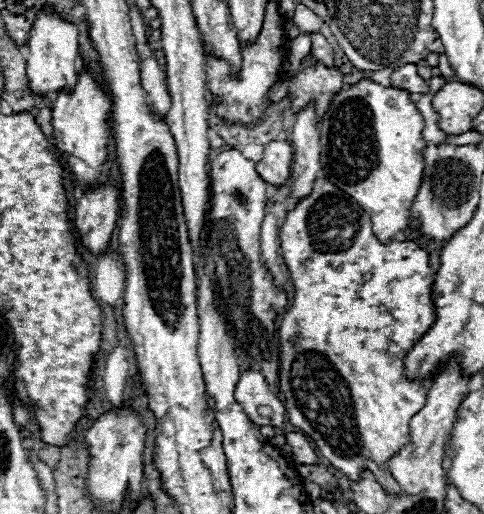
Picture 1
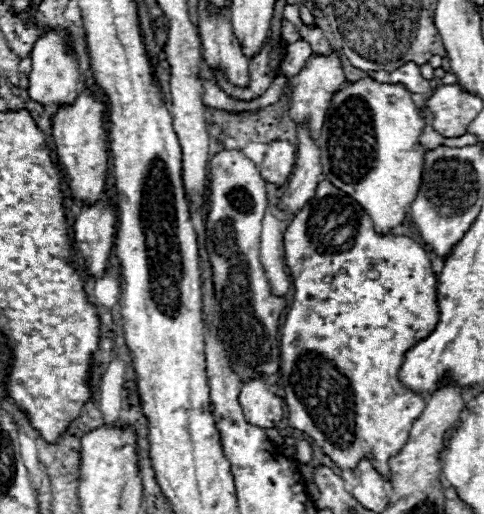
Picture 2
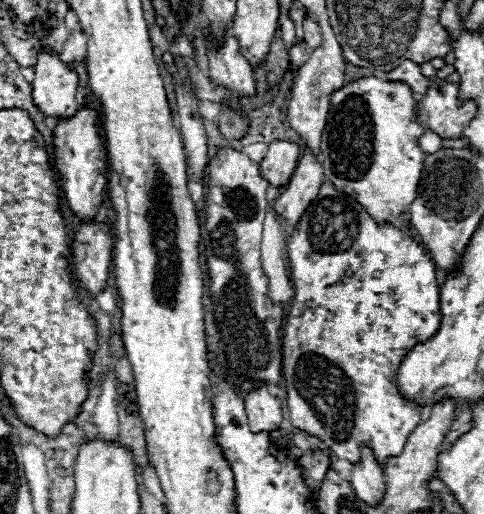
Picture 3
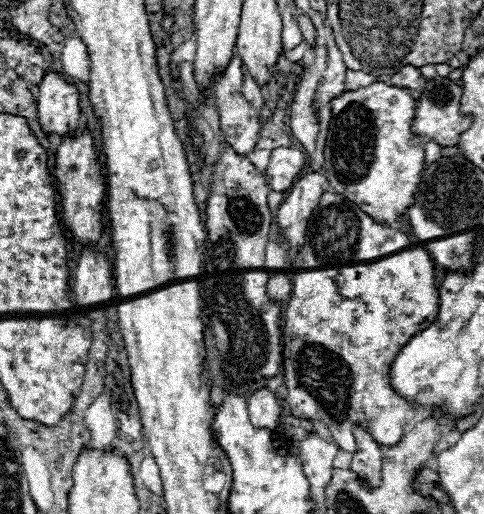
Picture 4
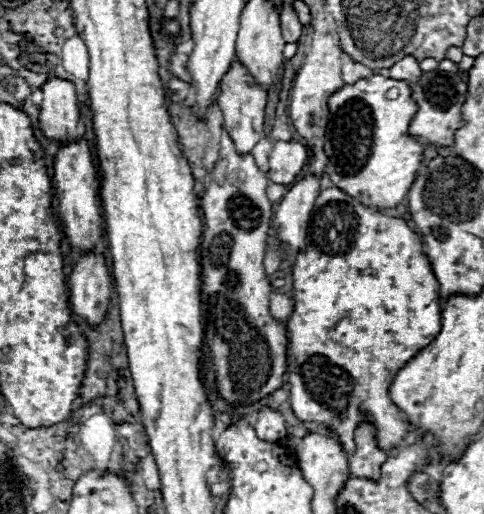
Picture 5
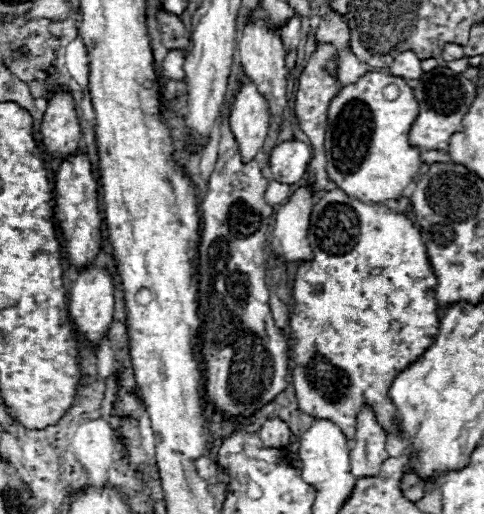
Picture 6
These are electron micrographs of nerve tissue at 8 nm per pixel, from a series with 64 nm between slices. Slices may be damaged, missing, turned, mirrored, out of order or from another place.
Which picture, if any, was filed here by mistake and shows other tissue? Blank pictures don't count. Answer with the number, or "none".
none

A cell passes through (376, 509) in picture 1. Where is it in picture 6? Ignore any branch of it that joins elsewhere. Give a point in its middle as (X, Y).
(369, 449)

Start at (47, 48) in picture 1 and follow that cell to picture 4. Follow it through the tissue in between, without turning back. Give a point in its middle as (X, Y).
(59, 110)

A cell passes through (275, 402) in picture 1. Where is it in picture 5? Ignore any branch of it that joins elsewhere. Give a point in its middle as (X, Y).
(271, 427)

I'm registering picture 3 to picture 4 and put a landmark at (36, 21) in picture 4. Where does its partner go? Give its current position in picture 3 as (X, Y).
(35, 15)

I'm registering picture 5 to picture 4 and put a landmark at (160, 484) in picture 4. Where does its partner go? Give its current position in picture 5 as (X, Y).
(161, 489)

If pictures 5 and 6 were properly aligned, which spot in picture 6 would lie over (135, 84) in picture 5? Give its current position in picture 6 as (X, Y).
(135, 84)

